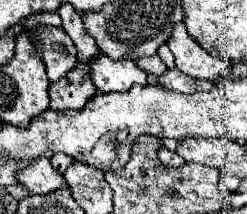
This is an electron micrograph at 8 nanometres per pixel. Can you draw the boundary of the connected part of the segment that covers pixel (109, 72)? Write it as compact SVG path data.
M103 53L89 61L89 75L101 93L129 91L135 83L147 85L147 73L141 71L133 59L113 61Z

